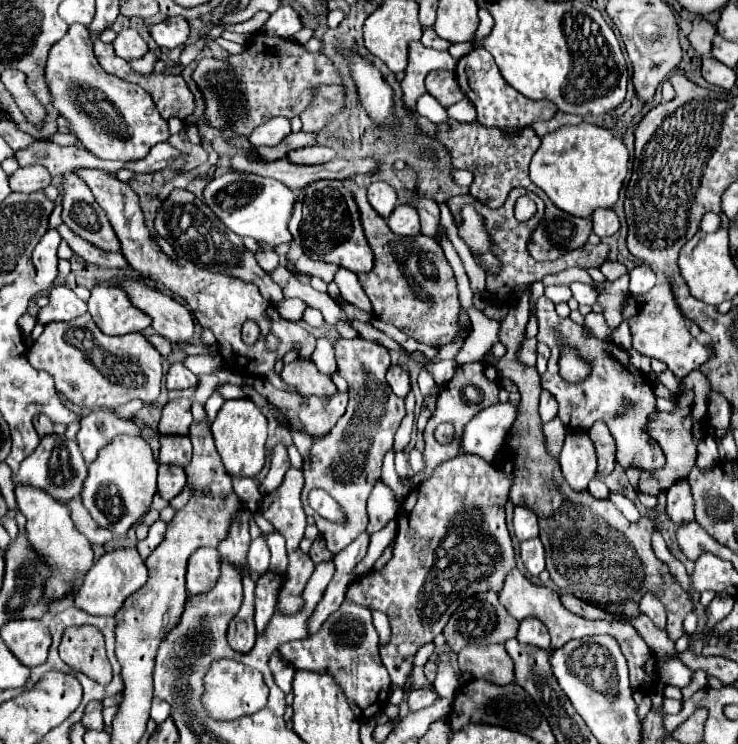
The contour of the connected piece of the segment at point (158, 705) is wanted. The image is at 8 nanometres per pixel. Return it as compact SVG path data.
M153 698L153 704L151 704L151 718L161 724L169 718L169 712L171 712L171 706L167 706L167 702L159 700L159 698Z

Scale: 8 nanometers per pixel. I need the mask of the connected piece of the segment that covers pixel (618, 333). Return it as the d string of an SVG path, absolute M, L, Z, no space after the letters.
M623 322L619 328L613 330L613 342L617 346L621 346L623 350L629 350L631 348L631 332L629 332L627 322Z

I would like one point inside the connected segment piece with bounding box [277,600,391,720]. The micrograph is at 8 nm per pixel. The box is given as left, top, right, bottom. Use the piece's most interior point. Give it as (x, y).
(347, 646)

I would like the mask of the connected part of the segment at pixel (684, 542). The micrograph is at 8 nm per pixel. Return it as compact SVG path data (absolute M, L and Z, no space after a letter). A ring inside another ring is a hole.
M695 520L683 522L677 528L677 540L681 550L687 558L699 558L703 552L713 552L719 548L719 542L715 542Z

